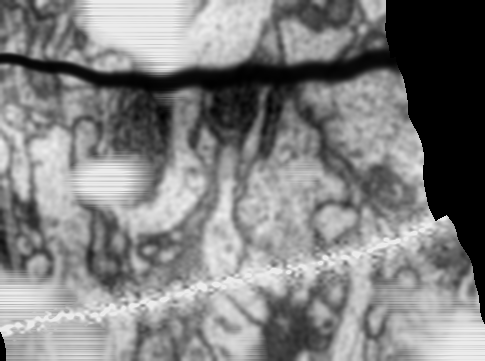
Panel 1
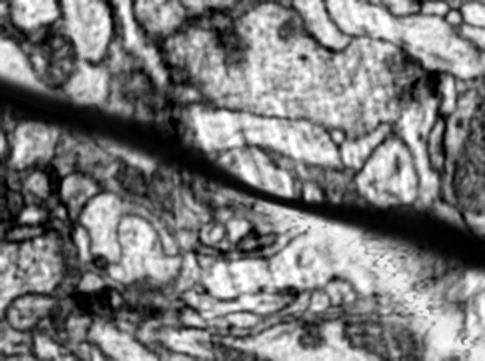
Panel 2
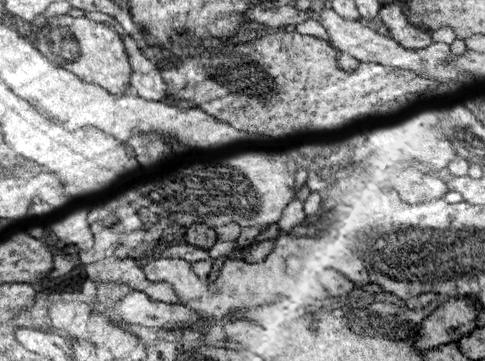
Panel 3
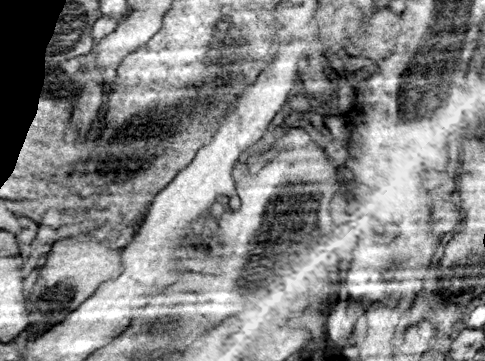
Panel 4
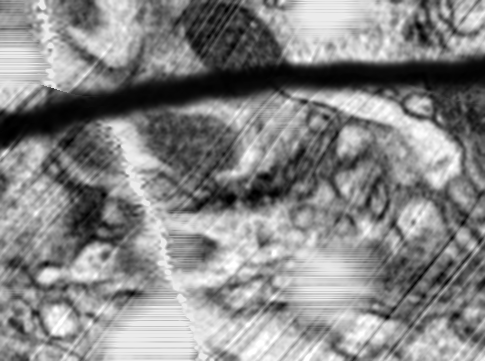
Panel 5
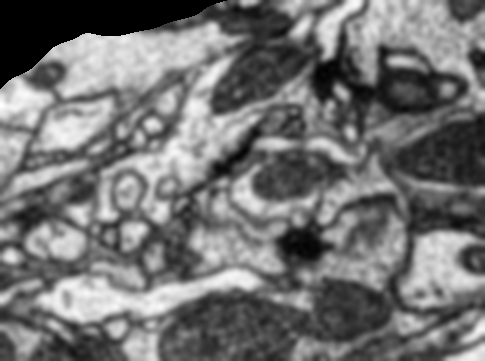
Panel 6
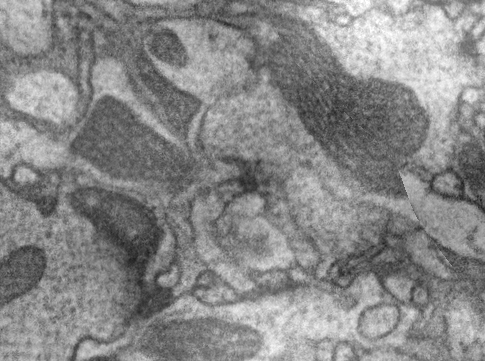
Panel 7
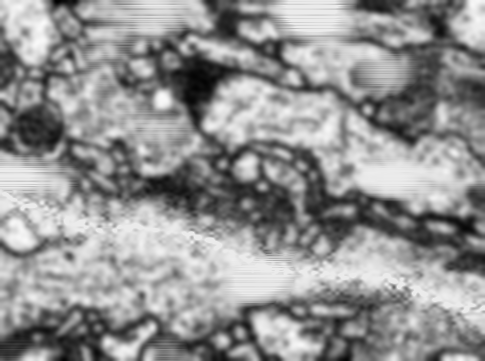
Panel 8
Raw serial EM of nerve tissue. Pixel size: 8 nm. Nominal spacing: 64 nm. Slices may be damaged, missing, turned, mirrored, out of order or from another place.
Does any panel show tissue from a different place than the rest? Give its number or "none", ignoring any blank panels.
8

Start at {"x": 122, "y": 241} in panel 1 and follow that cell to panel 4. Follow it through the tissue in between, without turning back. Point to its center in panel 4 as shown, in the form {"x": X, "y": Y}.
{"x": 337, "y": 151}

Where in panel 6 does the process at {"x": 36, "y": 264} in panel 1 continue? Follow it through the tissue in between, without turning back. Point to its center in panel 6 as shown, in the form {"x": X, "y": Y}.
{"x": 139, "y": 139}

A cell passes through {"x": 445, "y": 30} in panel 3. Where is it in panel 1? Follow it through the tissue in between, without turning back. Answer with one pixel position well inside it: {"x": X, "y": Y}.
{"x": 372, "y": 347}

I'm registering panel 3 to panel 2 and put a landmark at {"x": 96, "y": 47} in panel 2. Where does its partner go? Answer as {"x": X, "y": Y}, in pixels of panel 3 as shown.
{"x": 109, "y": 77}

